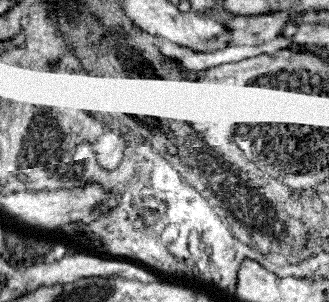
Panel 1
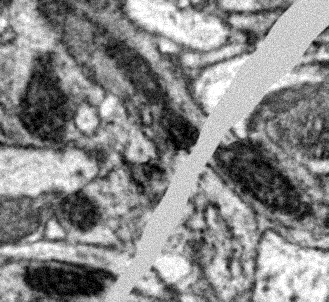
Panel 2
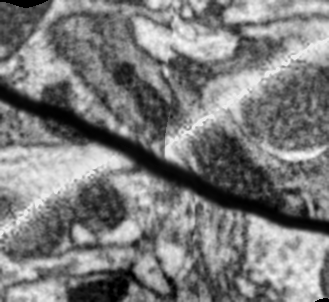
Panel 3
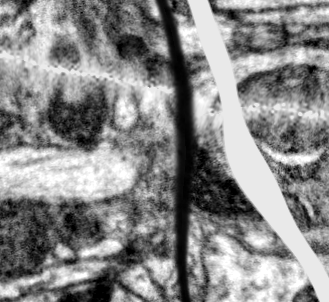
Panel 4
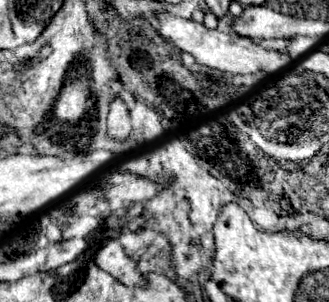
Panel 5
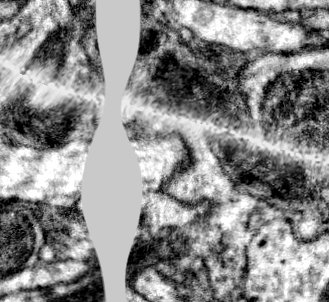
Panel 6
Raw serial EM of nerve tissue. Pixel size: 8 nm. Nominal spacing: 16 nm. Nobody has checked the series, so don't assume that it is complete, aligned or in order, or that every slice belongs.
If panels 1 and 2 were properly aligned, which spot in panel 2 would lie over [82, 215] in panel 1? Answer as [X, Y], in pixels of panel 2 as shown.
[64, 182]

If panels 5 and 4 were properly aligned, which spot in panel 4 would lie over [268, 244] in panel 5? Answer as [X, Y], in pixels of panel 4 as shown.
[264, 263]

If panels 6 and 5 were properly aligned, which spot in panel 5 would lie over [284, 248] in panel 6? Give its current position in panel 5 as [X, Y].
[247, 234]

